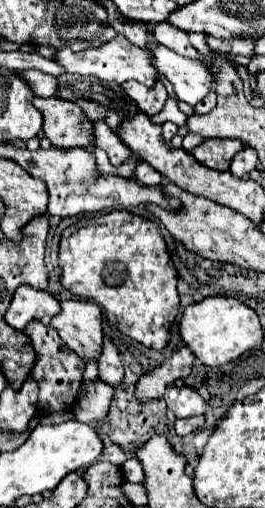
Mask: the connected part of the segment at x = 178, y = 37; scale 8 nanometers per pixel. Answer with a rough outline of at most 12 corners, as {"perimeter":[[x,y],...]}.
{"perimeter":[[170,22],[158,24],[158,42],[174,52],[202,58],[188,42],[188,34],[170,26]]}

